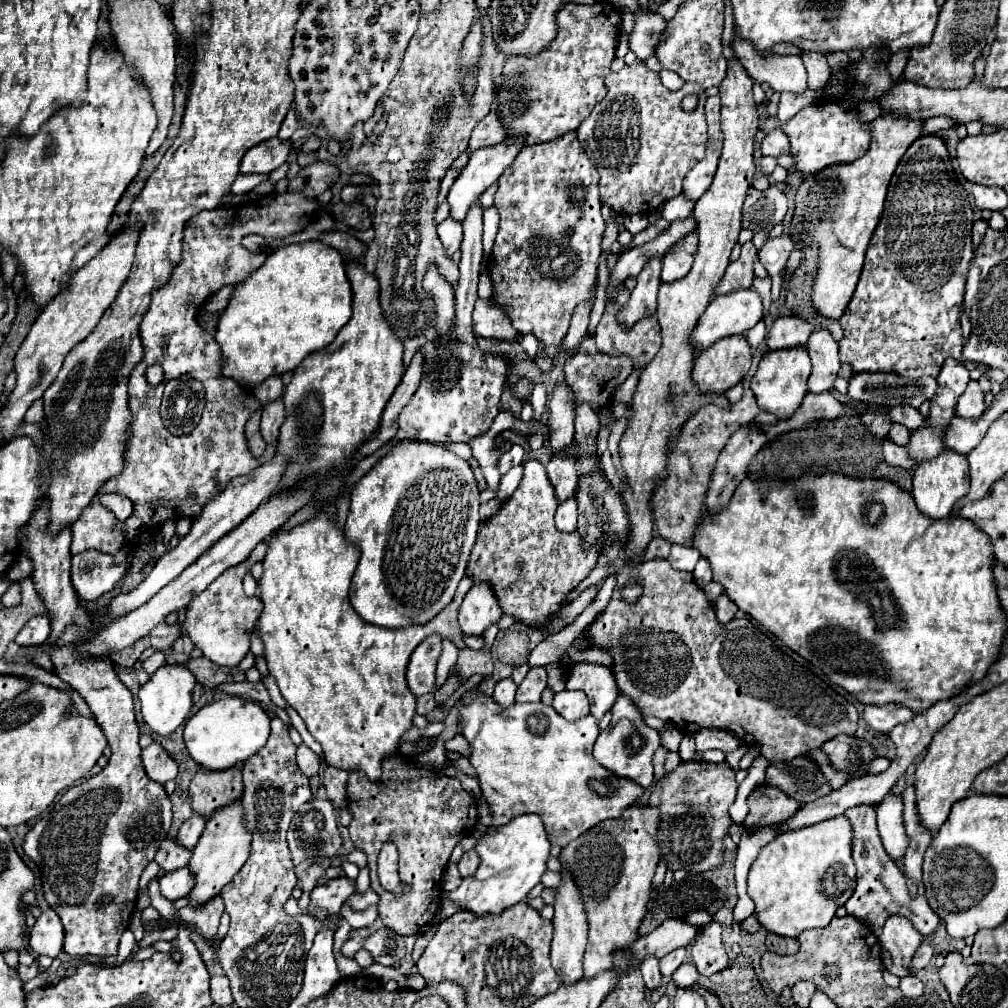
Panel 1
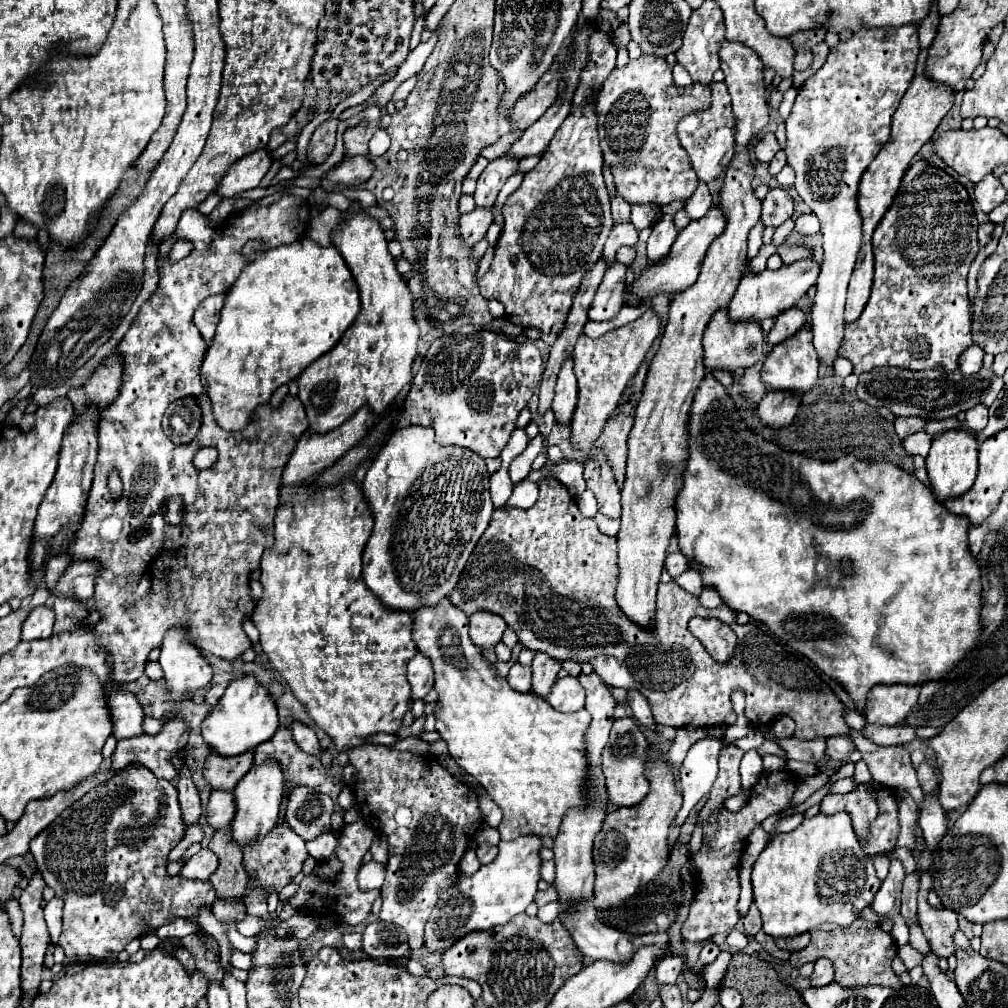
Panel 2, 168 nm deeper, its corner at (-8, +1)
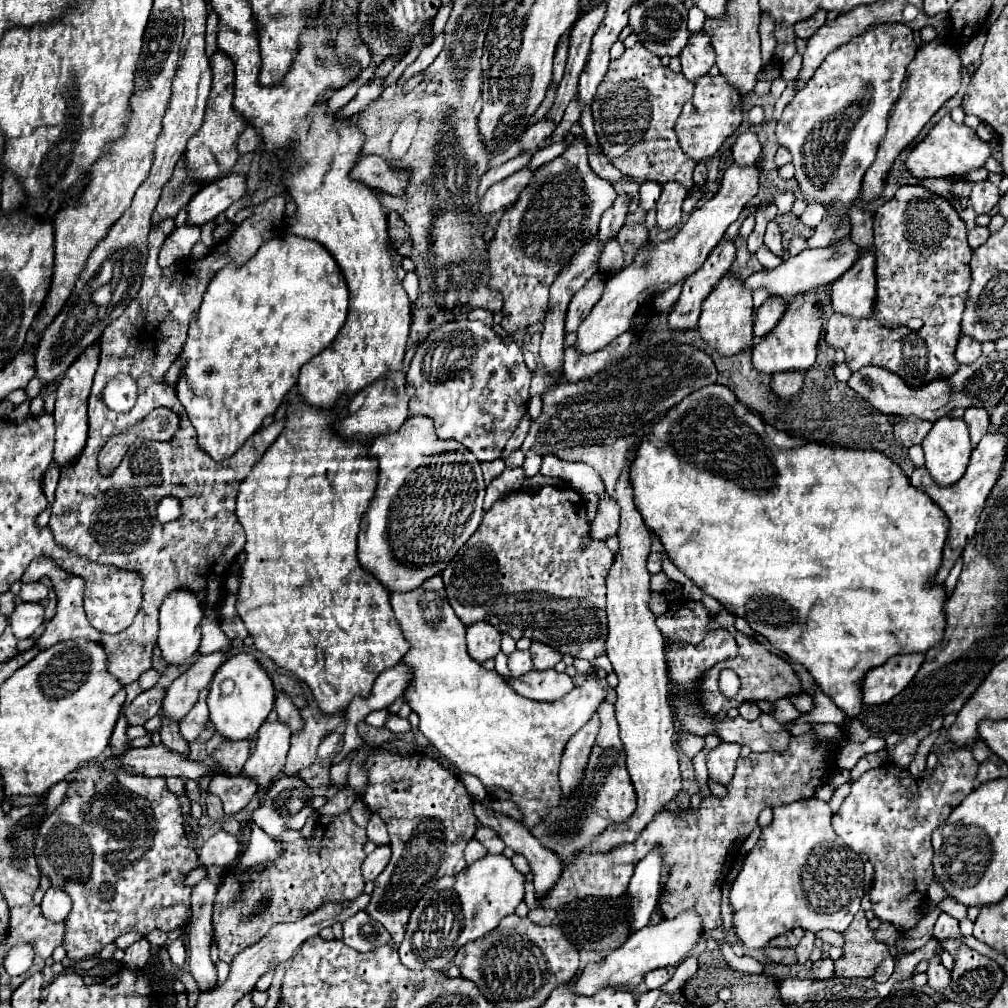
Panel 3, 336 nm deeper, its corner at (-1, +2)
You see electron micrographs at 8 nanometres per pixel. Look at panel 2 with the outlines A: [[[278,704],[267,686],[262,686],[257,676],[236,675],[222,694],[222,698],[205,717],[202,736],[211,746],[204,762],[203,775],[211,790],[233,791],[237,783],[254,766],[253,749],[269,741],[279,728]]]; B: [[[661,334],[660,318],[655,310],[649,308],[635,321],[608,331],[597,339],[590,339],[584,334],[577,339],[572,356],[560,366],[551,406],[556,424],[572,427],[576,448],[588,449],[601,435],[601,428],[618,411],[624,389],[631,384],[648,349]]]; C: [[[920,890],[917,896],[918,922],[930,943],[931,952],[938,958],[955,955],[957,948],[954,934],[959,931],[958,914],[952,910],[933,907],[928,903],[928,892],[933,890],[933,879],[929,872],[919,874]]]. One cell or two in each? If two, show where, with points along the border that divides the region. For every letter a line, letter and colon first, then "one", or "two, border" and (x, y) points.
A: two, border (252, 750), (246, 750), (233, 755), (219, 754), (215, 751), (211, 752)
B: two, border (572, 355), (572, 370), (576, 380), (577, 395), (570, 424)
C: one

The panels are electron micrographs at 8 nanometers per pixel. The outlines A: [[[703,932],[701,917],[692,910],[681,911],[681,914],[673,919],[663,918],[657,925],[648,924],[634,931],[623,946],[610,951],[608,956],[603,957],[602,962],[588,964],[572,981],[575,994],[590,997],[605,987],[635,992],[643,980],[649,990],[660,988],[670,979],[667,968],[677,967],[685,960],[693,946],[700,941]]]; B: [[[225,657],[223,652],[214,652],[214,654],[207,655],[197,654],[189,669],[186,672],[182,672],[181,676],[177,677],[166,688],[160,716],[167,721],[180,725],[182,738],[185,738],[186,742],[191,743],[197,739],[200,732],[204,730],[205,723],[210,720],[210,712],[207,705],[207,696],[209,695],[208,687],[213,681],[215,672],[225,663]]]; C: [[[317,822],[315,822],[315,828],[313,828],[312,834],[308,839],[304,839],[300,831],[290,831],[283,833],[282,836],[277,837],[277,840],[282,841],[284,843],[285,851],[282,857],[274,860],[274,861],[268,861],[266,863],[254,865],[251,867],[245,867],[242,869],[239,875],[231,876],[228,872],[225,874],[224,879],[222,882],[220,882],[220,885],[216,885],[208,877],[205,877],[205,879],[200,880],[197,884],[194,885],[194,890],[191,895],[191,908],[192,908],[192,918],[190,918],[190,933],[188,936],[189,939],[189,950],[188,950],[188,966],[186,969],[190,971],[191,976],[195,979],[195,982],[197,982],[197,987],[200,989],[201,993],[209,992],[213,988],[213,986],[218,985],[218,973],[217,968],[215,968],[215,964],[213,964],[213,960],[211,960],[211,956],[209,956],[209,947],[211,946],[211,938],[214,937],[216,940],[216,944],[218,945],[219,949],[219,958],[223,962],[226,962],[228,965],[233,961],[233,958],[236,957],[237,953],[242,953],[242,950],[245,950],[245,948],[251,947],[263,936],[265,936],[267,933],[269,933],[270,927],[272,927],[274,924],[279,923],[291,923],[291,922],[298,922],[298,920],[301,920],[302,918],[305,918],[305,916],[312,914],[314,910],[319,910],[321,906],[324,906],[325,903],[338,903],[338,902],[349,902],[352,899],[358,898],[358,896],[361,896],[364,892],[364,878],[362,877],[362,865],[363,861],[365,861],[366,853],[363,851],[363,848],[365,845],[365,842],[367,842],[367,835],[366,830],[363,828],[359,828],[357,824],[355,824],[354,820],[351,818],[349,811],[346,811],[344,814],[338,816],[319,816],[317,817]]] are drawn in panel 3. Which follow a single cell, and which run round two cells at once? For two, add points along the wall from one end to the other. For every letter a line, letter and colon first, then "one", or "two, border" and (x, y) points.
A: two, border (666, 968), (653, 969), (643, 977), (644, 979)
B: two, border (207, 689), (204, 688), (198, 694), (192, 707), (179, 722), (180, 724)
C: two, border (218, 885), (211, 915), (214, 936)

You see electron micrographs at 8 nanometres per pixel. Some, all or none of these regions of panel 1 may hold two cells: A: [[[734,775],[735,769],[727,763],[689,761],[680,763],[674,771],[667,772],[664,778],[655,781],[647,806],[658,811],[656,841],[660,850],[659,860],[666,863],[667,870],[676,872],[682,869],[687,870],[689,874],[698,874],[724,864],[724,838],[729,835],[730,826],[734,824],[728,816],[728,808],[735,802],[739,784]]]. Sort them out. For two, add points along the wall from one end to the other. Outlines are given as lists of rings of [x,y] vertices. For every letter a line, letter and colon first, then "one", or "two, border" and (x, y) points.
A: one

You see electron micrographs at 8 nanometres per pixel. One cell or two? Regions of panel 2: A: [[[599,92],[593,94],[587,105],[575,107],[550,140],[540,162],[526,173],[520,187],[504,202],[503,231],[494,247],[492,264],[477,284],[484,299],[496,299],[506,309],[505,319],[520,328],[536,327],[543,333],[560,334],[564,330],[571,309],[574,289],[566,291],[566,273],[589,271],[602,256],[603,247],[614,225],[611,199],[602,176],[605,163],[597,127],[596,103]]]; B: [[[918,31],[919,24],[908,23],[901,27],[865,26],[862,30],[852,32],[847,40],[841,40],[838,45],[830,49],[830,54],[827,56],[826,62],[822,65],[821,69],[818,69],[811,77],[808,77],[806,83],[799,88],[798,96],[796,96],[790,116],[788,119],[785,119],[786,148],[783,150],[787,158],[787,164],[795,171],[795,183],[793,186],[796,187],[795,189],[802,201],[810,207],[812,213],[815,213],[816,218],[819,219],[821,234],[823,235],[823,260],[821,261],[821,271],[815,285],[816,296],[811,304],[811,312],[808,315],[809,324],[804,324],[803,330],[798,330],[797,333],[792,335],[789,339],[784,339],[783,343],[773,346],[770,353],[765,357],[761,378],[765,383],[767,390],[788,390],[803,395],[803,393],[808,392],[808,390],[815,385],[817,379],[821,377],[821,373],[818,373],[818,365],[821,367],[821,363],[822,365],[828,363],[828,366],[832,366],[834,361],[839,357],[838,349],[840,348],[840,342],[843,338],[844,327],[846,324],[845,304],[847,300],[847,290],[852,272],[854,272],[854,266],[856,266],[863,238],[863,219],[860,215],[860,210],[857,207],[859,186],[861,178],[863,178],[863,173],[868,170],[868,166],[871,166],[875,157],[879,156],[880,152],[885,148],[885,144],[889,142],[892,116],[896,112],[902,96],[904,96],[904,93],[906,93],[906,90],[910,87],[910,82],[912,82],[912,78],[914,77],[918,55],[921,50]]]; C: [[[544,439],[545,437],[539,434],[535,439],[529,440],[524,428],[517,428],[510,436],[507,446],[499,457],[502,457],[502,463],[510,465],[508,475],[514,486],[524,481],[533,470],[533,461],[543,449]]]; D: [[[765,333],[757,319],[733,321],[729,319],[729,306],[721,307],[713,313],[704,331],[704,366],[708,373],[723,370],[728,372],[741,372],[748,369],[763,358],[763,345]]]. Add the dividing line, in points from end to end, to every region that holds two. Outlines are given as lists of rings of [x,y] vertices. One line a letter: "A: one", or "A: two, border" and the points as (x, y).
A: one
B: two, border (809, 324), (813, 347), (820, 363)
C: two, border (529, 440), (527, 445), (510, 464)
D: one

